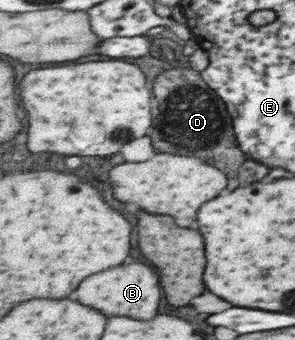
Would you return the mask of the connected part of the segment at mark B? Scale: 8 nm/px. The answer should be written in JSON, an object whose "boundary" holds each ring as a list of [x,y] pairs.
{"boundary":[[[124,262],[120,268],[110,268],[104,272],[98,272],[96,276],[90,276],[84,280],[84,288],[76,292],[74,300],[82,300],[80,304],[88,304],[90,308],[100,310],[107,318],[113,316],[129,316],[134,320],[150,320],[156,316],[160,306],[160,286],[158,276],[150,266],[138,264],[138,262]]]}

